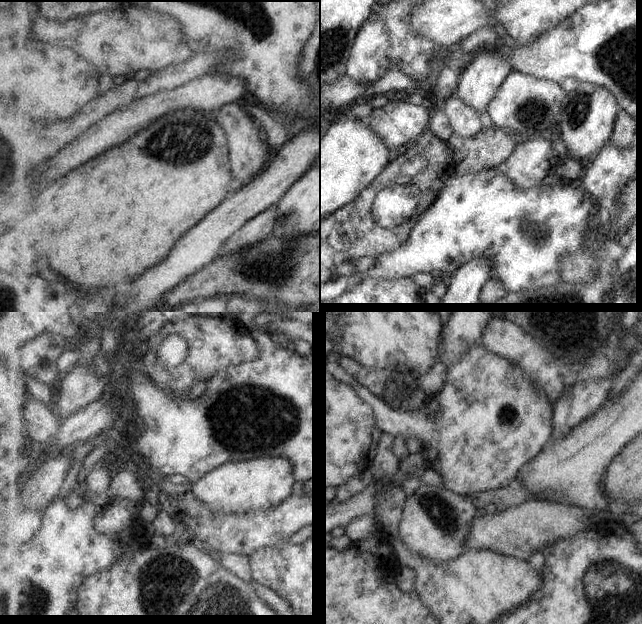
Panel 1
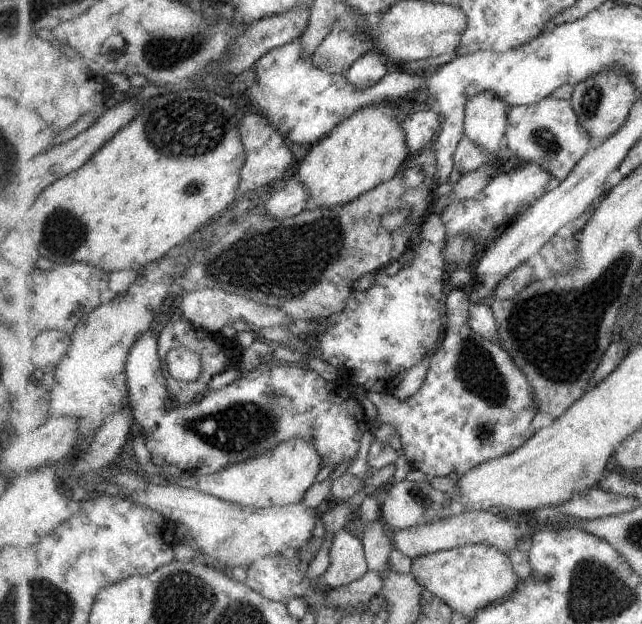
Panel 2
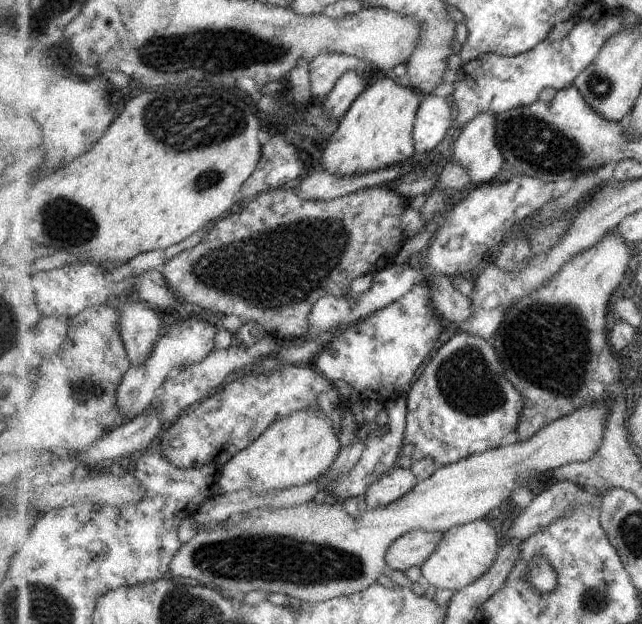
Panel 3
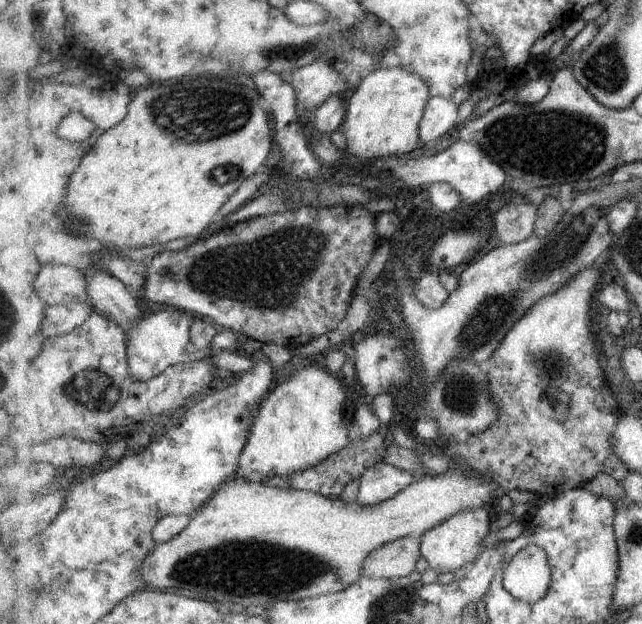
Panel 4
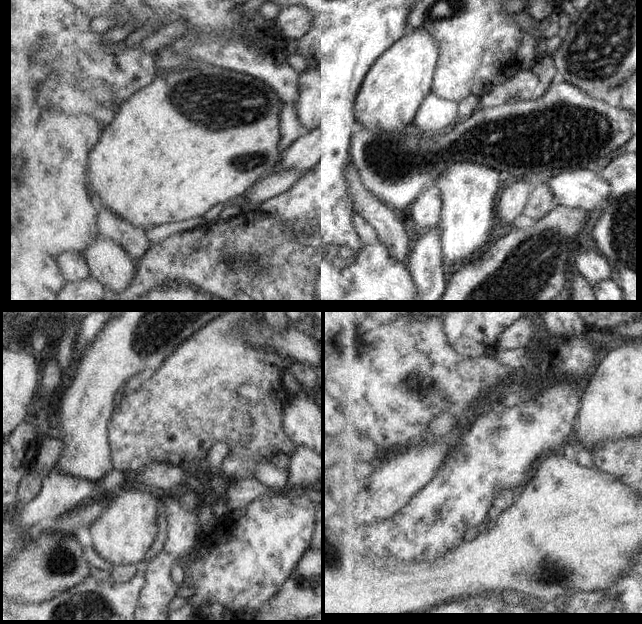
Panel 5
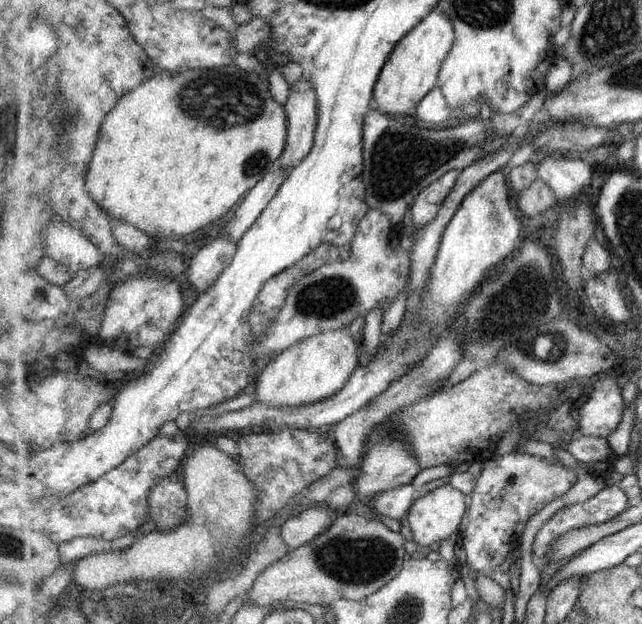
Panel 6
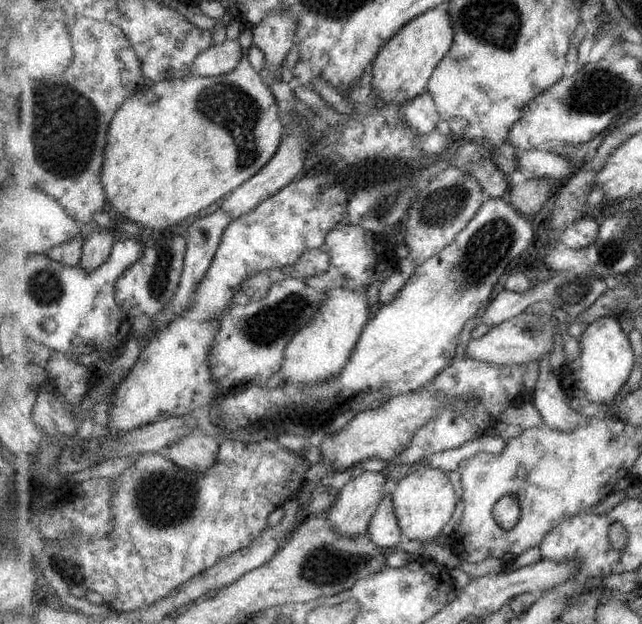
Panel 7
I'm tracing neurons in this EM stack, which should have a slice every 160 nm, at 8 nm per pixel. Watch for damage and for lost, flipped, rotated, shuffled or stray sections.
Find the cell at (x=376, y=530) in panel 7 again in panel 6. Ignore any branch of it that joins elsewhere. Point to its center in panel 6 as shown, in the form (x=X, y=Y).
(x=395, y=504)

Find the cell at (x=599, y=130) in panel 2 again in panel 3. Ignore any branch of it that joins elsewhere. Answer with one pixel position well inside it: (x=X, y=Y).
(x=613, y=85)

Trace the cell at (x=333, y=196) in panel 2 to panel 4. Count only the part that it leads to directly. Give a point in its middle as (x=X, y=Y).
(x=383, y=119)

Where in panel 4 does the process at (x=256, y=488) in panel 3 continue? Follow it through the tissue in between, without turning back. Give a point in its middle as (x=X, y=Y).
(x=304, y=421)

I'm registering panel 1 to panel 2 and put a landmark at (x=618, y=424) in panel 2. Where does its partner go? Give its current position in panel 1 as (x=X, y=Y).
(x=623, y=424)

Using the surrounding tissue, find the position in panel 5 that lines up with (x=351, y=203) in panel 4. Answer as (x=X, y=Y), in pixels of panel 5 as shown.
(x=345, y=203)

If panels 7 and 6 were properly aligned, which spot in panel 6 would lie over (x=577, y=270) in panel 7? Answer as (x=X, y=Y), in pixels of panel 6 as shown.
(x=577, y=281)

